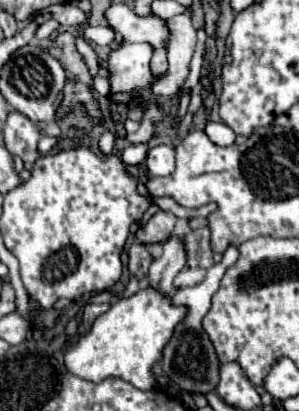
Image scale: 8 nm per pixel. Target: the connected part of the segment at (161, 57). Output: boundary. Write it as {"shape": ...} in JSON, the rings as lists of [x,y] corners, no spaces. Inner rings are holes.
{"shape":[[[166,48],[154,50],[154,56],[152,56],[152,72],[154,72],[154,74],[162,74],[162,72],[166,72],[166,68],[168,68]]]}

